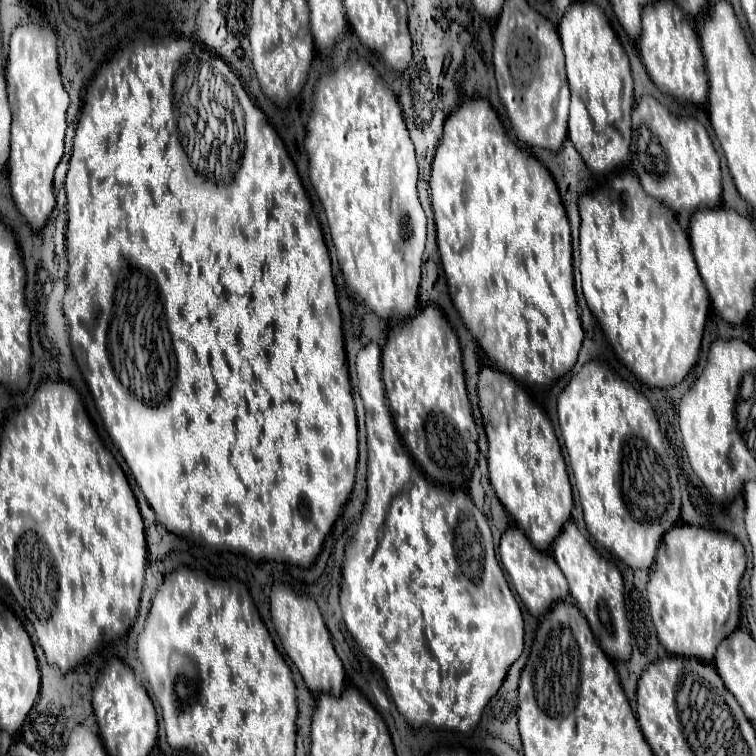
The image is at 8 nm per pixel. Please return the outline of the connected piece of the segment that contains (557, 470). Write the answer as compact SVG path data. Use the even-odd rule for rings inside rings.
M490 365L480 371L478 397L488 437L490 485L498 501L512 515L516 527L544 553L560 535L574 507L566 463L552 423L524 387Z

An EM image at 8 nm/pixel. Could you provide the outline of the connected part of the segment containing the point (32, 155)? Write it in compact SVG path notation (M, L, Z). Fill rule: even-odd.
M22 25L22 33L12 33L6 65L8 101L12 109L12 137L8 181L16 209L26 223L40 231L56 205L54 169L64 155L66 111L70 105L68 93L60 81L56 35L48 27Z

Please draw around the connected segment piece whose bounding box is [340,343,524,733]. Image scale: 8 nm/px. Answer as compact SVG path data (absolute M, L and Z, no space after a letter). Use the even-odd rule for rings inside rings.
M368 343L356 357L356 371L358 371L358 383L360 383L360 395L366 409L366 445L368 445L368 499L362 511L362 519L358 523L358 531L352 539L352 543L346 549L346 557L342 563L342 589L340 589L340 601L342 601L342 617L346 623L346 629L350 631L350 635L354 637L354 641L358 643L360 651L380 669L390 697L396 703L398 711L402 713L402 717L406 719L406 723L414 729L430 725L430 727L448 727L448 729L460 729L462 733L470 733L480 717L482 711L489 703L490 699L496 695L496 691L500 689L508 667L520 657L522 649L524 649L524 625L522 625L522 613L520 607L516 603L514 593L510 591L504 573L496 561L494 555L494 543L492 543L492 533L488 527L488 521L484 517L484 513L474 505L474 501L462 491L462 493L452 493L448 489L436 487L434 483L426 481L426 477L420 473L420 469L416 465L408 465L408 457L404 457L404 467L402 473L396 473L396 457L398 455L408 455L408 453L390 453L388 451L404 451L402 441L394 429L393 418L390 417L388 411L388 403L386 403L386 395L384 395L384 385L382 385L382 377L380 377L380 355L382 349L378 343ZM372 467L386 467L384 471L372 471Z

